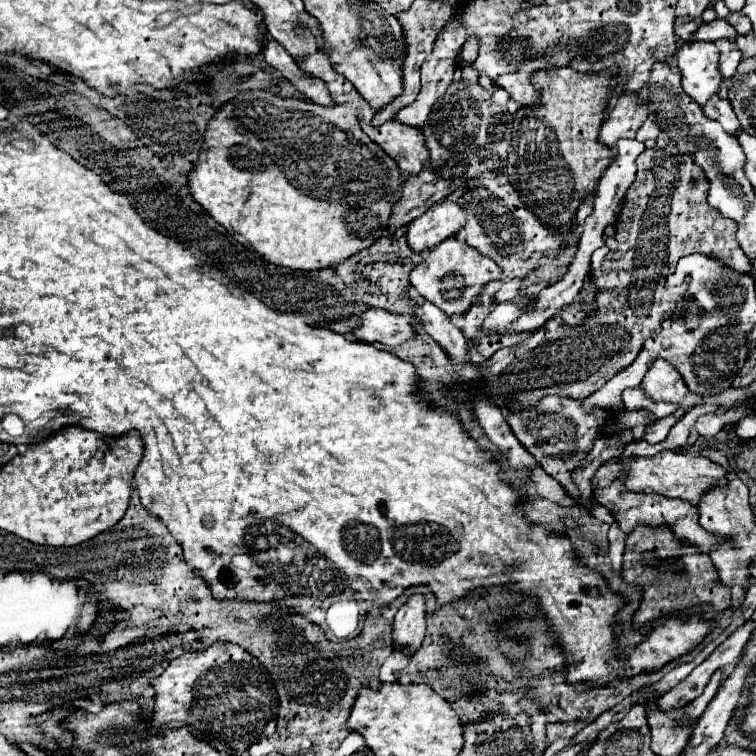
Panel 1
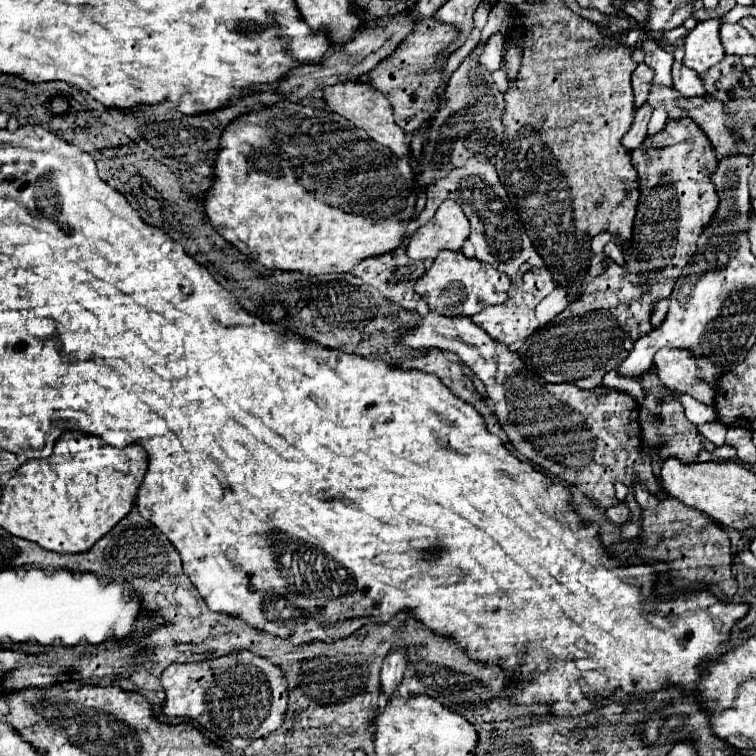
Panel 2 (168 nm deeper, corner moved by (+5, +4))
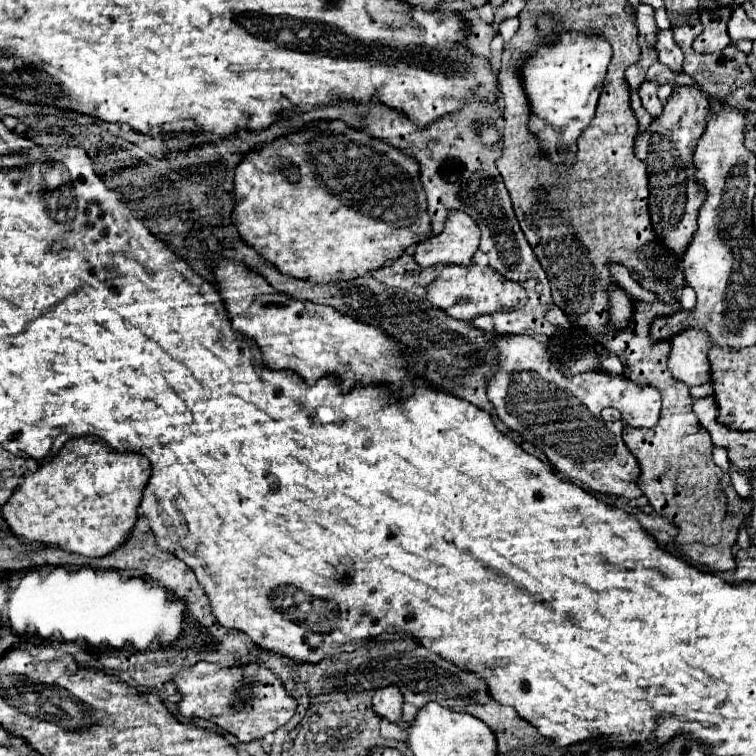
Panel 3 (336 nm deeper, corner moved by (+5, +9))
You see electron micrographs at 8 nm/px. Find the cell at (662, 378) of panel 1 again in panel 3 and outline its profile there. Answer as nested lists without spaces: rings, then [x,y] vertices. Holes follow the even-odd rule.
[[[686,330],[672,338],[672,350],[668,354],[668,370],[674,380],[682,380],[688,386],[702,386],[710,382],[708,362],[710,340],[702,330]]]

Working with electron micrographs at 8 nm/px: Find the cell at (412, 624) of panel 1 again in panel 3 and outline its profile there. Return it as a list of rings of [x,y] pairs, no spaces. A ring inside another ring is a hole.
[[[396,684],[376,690],[376,694],[372,698],[372,706],[374,706],[376,714],[390,720],[390,722],[400,722],[400,718],[402,718],[402,702],[404,702],[404,698],[402,698]]]

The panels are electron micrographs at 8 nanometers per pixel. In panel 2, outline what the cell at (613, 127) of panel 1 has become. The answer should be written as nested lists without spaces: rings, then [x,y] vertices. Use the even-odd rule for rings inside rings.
[[[634,49],[632,57],[638,61],[636,71],[632,73],[632,89],[634,89],[634,93],[636,93],[636,107],[642,107],[642,105],[646,103],[648,89],[650,89],[650,83],[652,83],[652,79],[654,79],[654,71],[650,71],[648,65],[644,63],[642,49]]]

